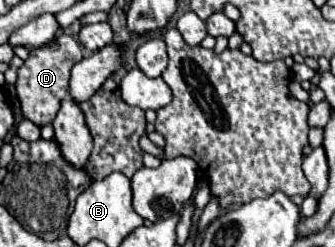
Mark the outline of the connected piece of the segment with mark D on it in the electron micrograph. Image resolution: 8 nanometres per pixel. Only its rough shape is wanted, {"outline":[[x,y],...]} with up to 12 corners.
{"outline":[[60,34],[30,50],[16,82],[22,114],[54,120],[82,60],[76,38]]}

